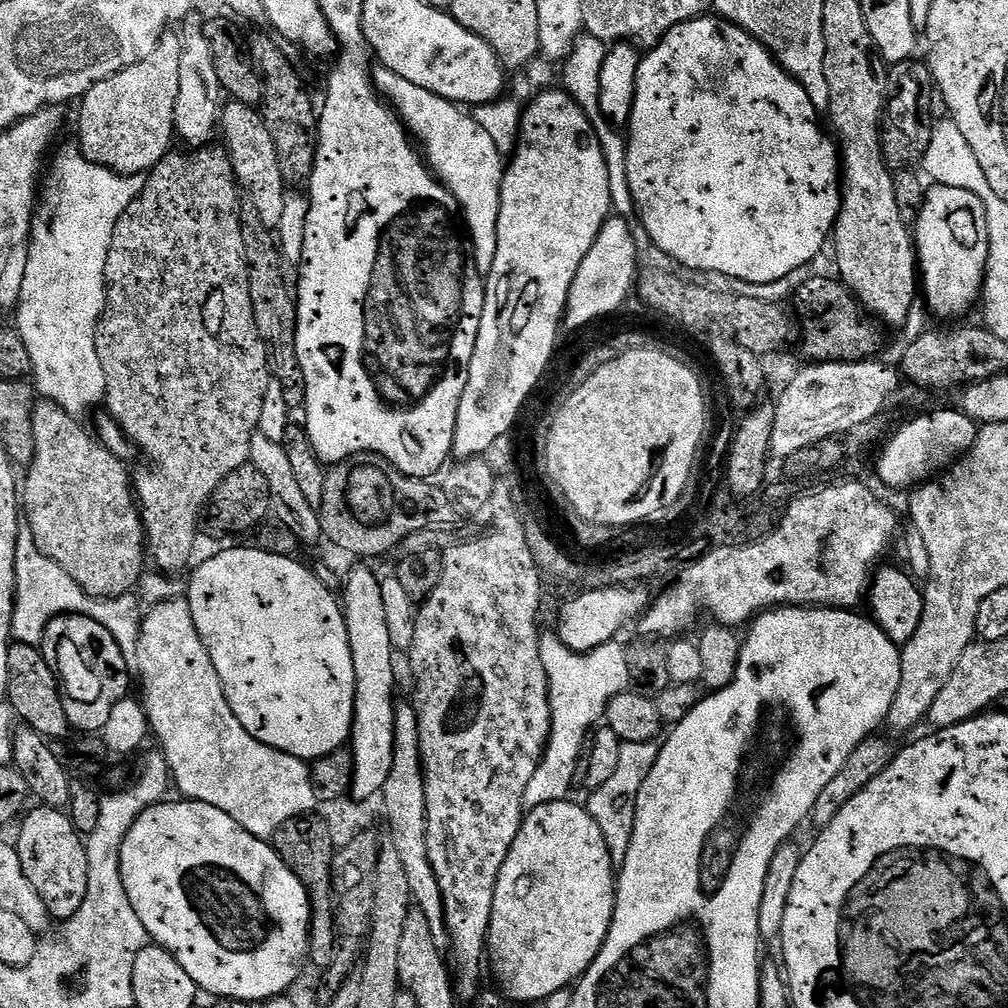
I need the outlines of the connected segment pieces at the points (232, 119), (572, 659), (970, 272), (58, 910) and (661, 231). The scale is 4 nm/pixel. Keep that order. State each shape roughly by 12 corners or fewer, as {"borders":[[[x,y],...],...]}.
{"borders":[[[223,105],[218,128],[237,185],[276,229],[286,181],[253,105]],[[541,635],[552,725],[524,803],[569,799],[590,733],[629,691],[625,645]],[[933,183],[914,225],[918,280],[944,322],[977,307],[984,203]],[[36,806],[14,839],[49,917],[86,898],[86,844],[67,811]],[[705,14],[637,66],[636,216],[772,284],[829,243],[838,148]]]}

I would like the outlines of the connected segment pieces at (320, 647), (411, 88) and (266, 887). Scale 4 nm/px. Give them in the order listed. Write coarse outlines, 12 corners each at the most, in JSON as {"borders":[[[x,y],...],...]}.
{"borders":[[[279,551],[186,588],[234,718],[311,762],[349,743],[341,601]],[[383,66],[377,92],[492,268],[505,157],[463,107]],[[176,798],[122,886],[201,993],[301,979],[311,908],[268,840]]]}

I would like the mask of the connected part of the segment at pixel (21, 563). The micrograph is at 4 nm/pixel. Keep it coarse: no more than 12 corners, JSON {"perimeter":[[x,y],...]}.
{"perimeter":[[26,526],[14,554],[12,640],[39,645],[59,616],[94,618],[138,658],[136,594],[91,597]]}

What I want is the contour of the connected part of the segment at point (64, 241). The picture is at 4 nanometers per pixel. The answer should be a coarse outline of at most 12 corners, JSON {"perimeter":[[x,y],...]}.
{"perimeter":[[72,143],[34,209],[14,327],[35,391],[104,399],[106,258],[143,189]]}

